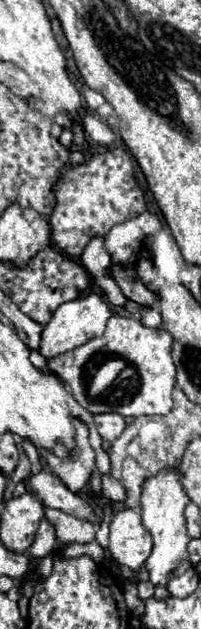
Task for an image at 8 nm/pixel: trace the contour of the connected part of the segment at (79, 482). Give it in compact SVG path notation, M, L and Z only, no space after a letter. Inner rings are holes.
M73 420L75 424L75 450L73 456L67 458L57 458L53 454L47 454L47 466L51 468L53 474L57 474L63 484L71 490L71 492L79 492L91 478L91 474L97 470L95 466L95 452L91 450L89 444L89 430L83 422Z

